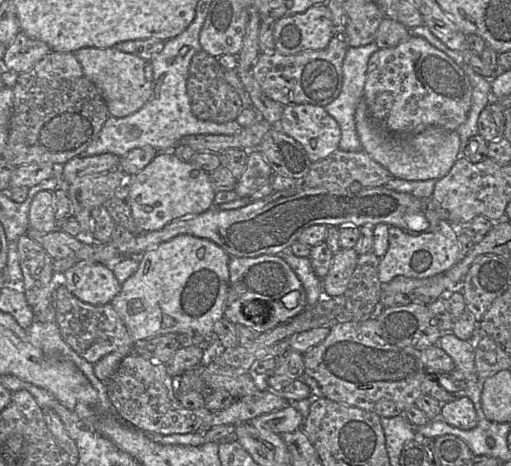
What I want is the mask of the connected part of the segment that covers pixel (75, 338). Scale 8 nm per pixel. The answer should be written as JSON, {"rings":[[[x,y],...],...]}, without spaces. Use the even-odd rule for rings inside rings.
{"rings":[[[55,283],[54,299],[56,309],[56,323],[59,327],[63,340],[82,358],[96,363],[103,356],[118,352],[127,356],[132,352],[134,342],[127,328],[118,316],[113,306],[92,305],[82,302],[75,297],[62,283]]]}

